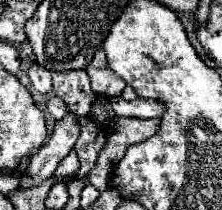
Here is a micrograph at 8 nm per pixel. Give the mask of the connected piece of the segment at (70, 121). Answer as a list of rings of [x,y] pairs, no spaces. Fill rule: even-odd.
[[[68,114],[66,118],[58,120],[52,130],[52,136],[32,156],[26,170],[26,180],[22,180],[20,188],[28,188],[50,178],[54,174],[54,168],[58,166],[58,160],[62,160],[62,156],[66,156],[66,152],[74,148],[78,136],[80,136],[80,124],[76,114]]]

